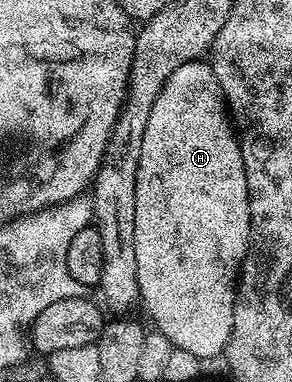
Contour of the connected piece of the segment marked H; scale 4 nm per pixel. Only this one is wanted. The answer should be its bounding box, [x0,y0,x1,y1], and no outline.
[134,61,252,361]

